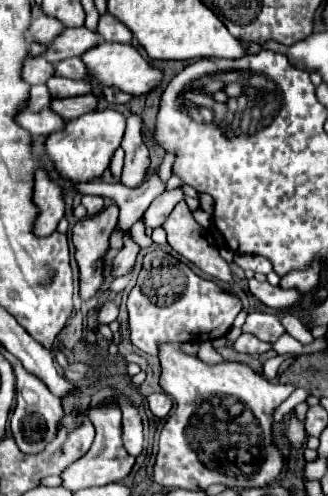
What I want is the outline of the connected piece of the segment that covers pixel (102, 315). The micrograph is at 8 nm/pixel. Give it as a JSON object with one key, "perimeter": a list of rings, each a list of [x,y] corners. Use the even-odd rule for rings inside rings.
{"perimeter":[[[113,300],[105,302],[105,306],[101,308],[101,312],[99,312],[99,316],[97,316],[97,326],[99,326],[99,324],[109,324],[109,322],[117,320],[117,314],[119,314],[119,306],[117,306]]]}

